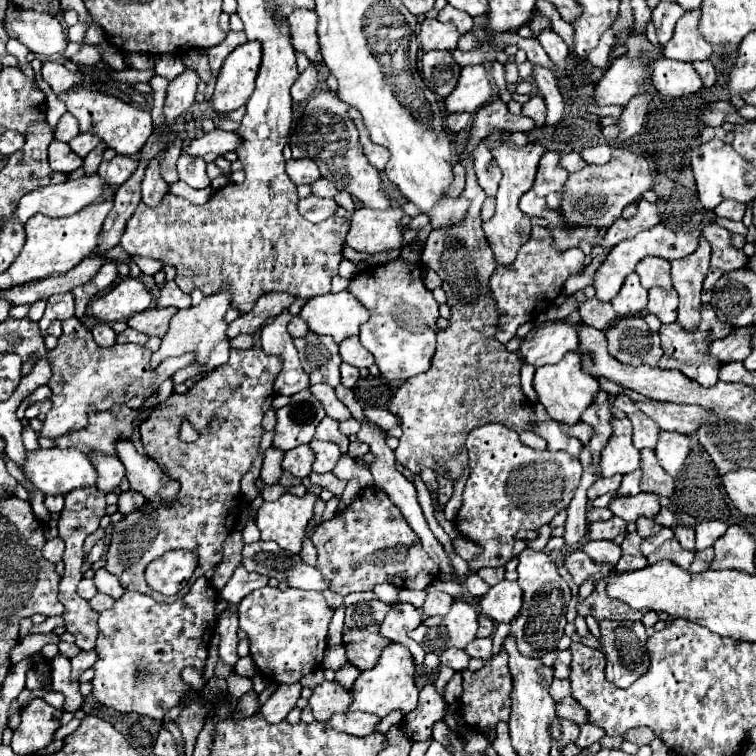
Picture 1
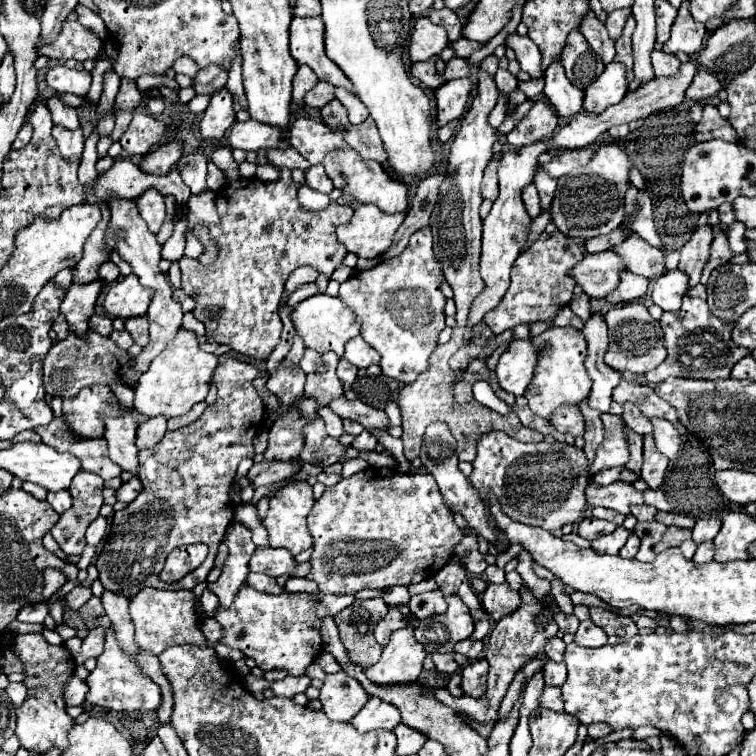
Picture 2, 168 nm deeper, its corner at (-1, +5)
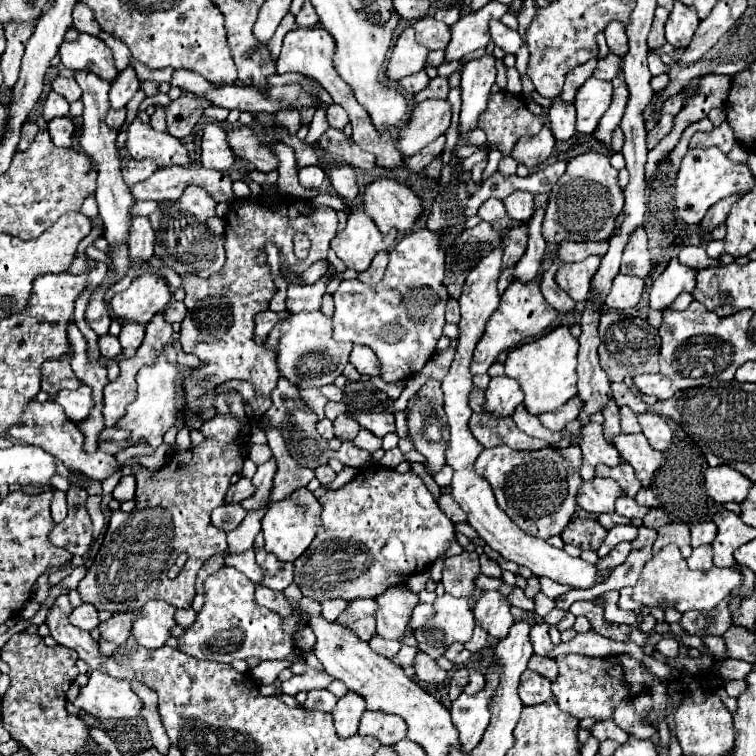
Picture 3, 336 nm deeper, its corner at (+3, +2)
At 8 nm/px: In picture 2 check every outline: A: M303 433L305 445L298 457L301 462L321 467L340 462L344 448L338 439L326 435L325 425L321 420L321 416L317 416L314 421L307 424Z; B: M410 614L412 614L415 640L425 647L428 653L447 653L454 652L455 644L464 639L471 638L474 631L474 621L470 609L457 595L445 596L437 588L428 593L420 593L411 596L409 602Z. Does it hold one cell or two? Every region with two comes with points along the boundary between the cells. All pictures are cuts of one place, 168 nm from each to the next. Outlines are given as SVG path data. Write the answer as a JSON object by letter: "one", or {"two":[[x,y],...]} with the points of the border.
{"A":"one","B":{"two":[[445,596],[447,608],[443,612],[415,620]]}}

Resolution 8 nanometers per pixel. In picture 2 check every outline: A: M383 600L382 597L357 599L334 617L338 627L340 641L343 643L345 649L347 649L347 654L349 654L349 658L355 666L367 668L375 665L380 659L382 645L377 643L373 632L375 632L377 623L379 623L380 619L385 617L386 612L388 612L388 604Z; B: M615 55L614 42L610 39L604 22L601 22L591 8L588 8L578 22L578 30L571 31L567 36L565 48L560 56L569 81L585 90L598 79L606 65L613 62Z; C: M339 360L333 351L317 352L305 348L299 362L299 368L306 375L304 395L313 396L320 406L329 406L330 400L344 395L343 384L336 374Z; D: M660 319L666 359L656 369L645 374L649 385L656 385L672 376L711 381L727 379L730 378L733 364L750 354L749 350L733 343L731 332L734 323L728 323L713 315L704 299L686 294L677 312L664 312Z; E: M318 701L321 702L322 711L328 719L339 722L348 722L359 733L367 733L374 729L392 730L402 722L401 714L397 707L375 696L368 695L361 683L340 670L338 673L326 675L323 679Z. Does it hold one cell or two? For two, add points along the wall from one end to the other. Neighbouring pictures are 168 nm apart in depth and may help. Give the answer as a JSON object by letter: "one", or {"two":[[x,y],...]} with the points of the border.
{"A":"one","B":{"two":[[577,30],[592,48],[605,66]]},"C":"one","D":"one","E":{"two":[[369,695],[362,707],[348,722]]}}

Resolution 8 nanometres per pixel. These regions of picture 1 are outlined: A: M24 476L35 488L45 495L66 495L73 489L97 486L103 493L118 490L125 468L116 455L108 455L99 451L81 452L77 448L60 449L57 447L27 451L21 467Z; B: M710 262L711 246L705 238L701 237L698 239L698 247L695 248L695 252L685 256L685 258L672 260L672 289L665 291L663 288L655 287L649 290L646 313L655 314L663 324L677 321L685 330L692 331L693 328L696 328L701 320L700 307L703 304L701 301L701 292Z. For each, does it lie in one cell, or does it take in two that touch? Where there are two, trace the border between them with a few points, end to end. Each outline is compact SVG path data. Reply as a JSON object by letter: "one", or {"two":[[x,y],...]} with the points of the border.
{"A":{"two":[[87,453],[86,455],[96,472],[95,485]]},"B":{"two":[[673,286],[678,297],[677,320]]}}

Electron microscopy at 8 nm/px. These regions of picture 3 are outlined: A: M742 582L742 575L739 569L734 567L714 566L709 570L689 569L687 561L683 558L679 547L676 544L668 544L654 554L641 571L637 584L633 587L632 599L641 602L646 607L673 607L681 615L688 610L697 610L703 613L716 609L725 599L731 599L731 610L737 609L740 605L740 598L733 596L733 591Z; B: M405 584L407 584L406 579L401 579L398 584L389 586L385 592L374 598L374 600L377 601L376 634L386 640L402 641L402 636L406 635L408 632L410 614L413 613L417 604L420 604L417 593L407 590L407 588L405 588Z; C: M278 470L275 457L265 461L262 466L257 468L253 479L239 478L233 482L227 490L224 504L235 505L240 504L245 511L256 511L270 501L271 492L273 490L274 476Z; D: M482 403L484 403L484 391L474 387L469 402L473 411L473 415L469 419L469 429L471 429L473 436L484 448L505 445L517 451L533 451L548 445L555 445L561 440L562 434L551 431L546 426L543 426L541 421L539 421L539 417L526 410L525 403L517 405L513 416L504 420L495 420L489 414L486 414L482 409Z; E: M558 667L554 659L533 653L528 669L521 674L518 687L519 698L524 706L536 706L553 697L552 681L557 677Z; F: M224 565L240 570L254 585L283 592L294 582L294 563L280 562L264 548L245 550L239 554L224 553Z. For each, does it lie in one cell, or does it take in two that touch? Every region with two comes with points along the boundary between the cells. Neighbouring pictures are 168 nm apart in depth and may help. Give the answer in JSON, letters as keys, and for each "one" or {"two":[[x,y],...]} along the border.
{"A":"one","B":"one","C":{"two":[[251,480],[253,492],[239,502]]},"D":{"two":[[512,417],[514,423],[523,432],[544,440],[548,444]]},"E":{"two":[[528,669],[537,671],[551,681]]},"F":{"two":[[255,549],[255,560],[263,573],[258,581],[259,584]]}}

